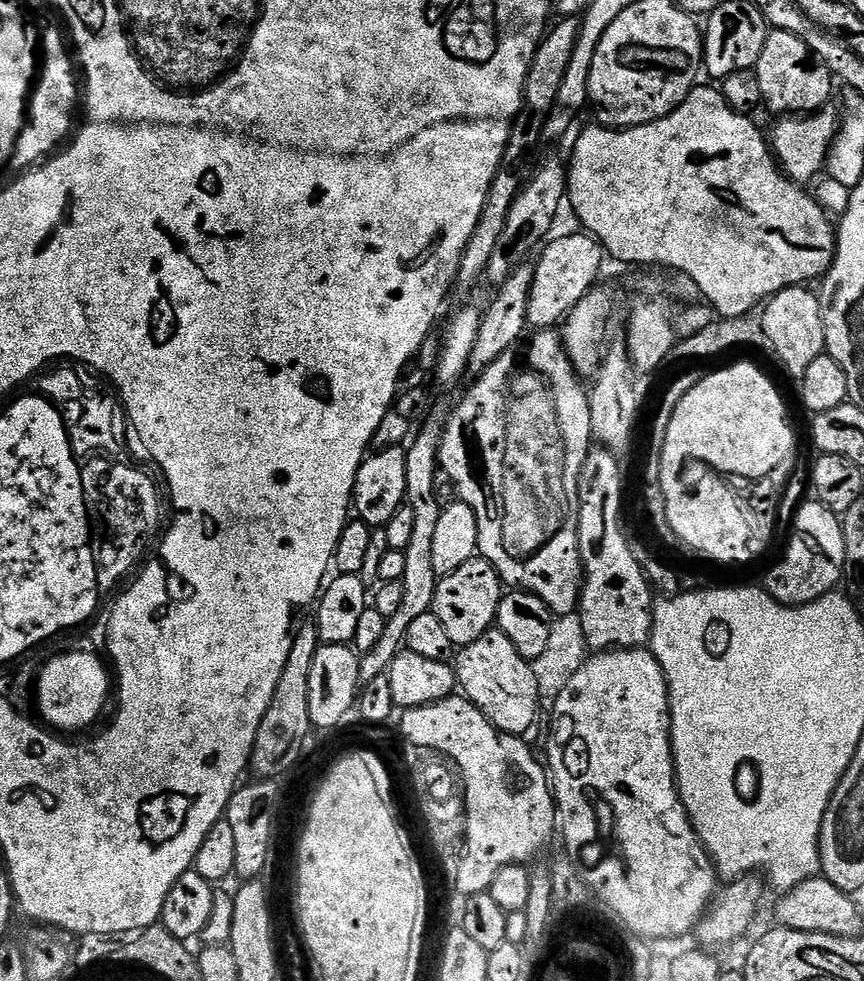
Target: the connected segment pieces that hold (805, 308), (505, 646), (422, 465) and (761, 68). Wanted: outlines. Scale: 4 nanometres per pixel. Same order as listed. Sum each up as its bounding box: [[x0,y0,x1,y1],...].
[[762,286,825,378],[454,630,540,737],[360,420,442,685],[755,31,834,114]]

